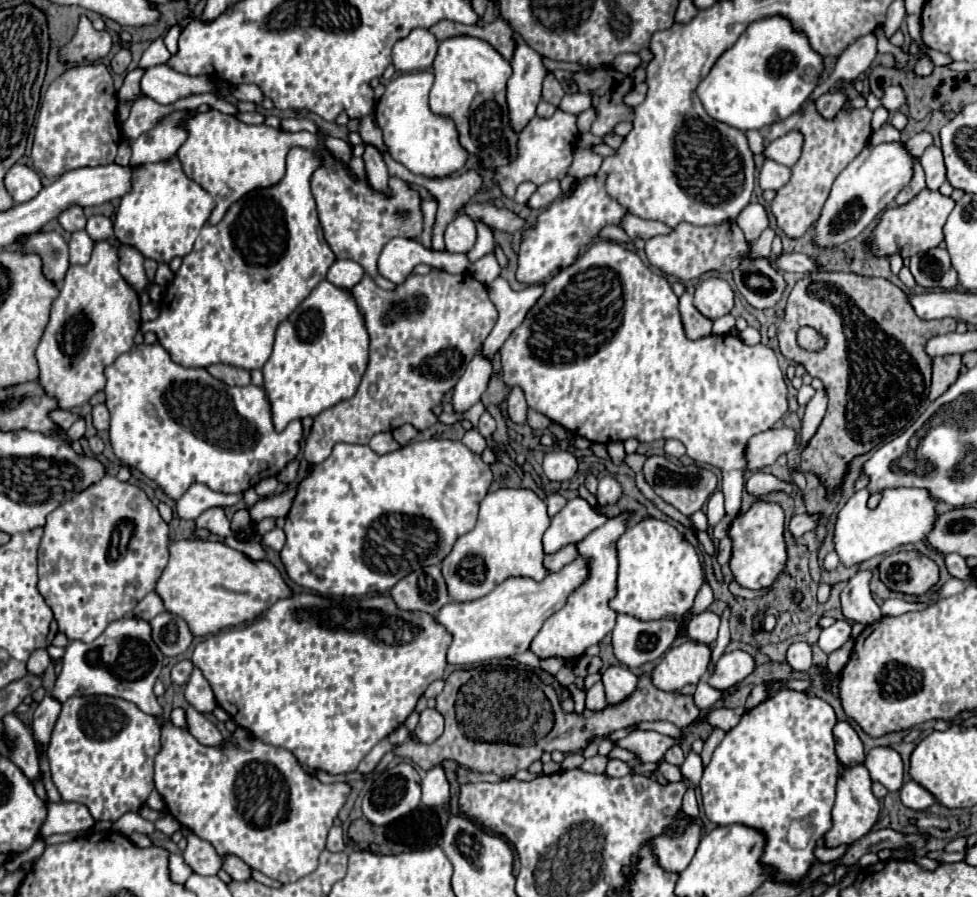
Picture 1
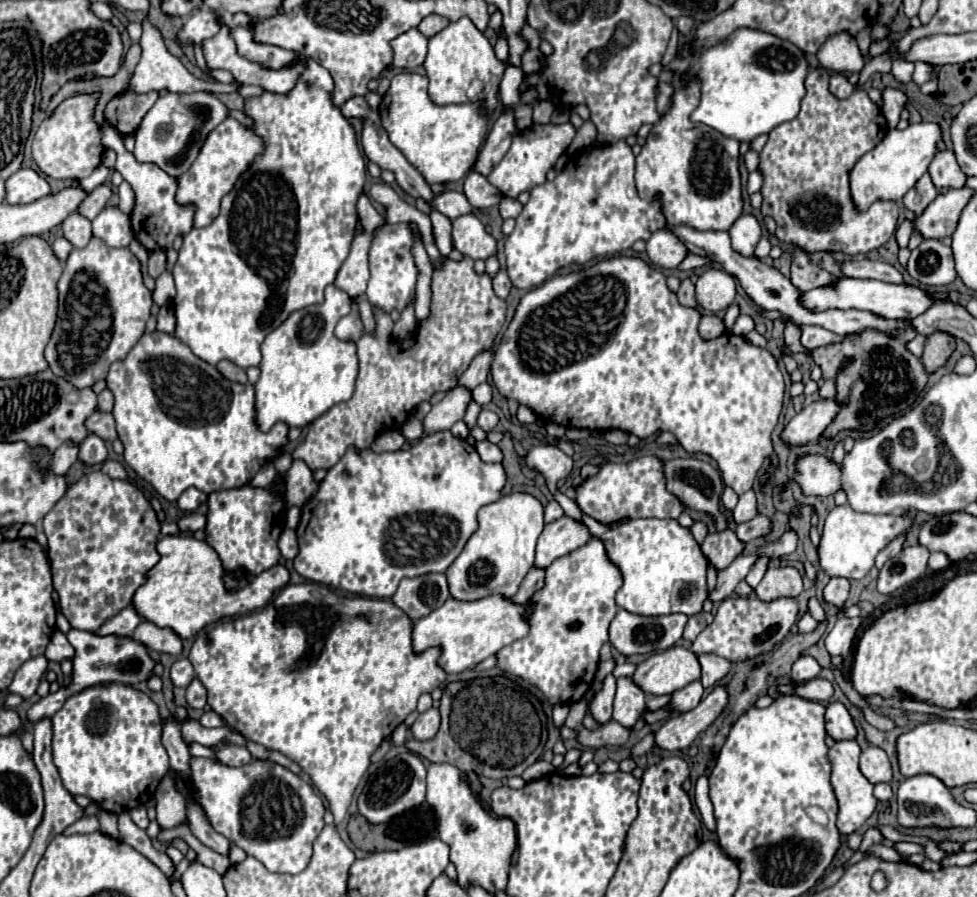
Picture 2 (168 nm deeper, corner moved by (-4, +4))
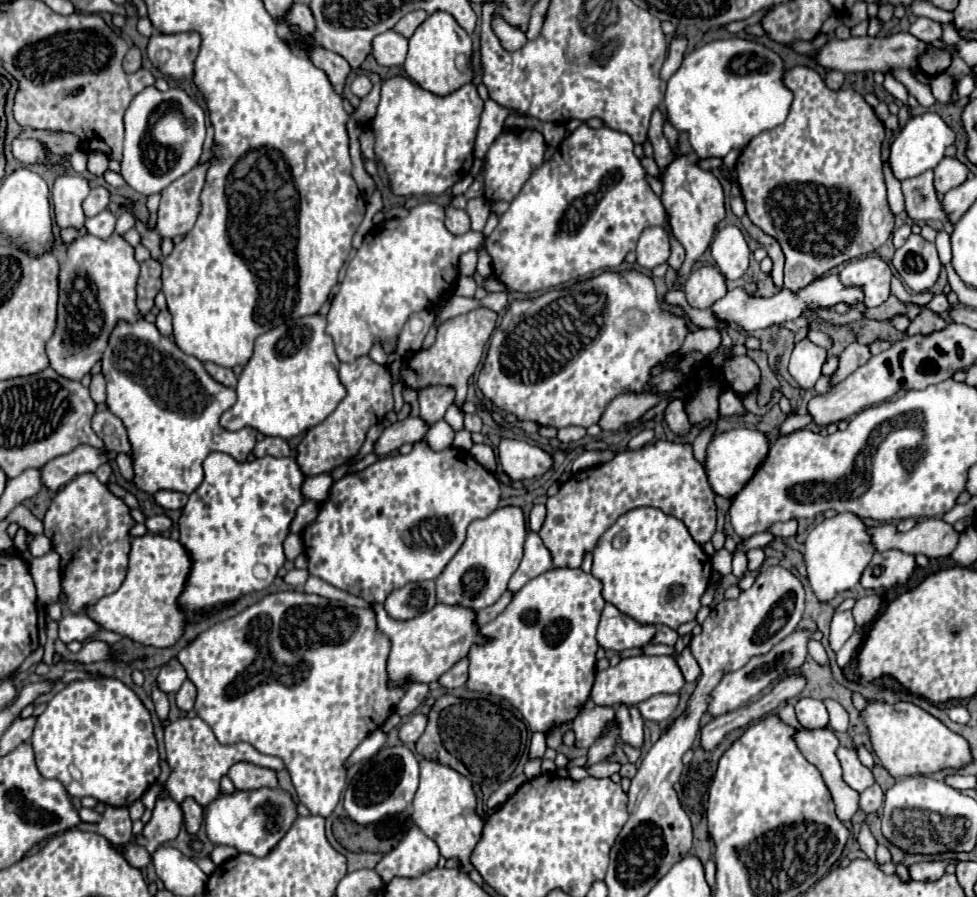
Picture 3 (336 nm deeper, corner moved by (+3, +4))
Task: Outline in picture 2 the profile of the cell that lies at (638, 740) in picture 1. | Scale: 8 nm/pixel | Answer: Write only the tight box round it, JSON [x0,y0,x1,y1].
[655,685,727,751]

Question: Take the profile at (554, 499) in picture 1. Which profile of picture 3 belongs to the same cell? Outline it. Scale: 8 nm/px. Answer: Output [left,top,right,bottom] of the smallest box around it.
[528,505,546,531]

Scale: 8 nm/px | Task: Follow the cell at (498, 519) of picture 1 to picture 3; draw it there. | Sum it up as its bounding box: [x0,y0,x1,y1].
[436,507,526,611]

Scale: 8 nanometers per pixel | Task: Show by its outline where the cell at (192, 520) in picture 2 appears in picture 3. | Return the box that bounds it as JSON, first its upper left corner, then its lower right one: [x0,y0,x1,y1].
[146,515,172,533]

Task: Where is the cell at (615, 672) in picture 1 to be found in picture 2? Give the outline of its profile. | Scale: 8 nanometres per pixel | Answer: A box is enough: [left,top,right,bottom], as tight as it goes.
[613,677,645,729]

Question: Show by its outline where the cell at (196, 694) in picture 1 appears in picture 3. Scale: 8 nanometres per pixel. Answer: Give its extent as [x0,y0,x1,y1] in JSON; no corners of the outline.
[176,681,196,711]

